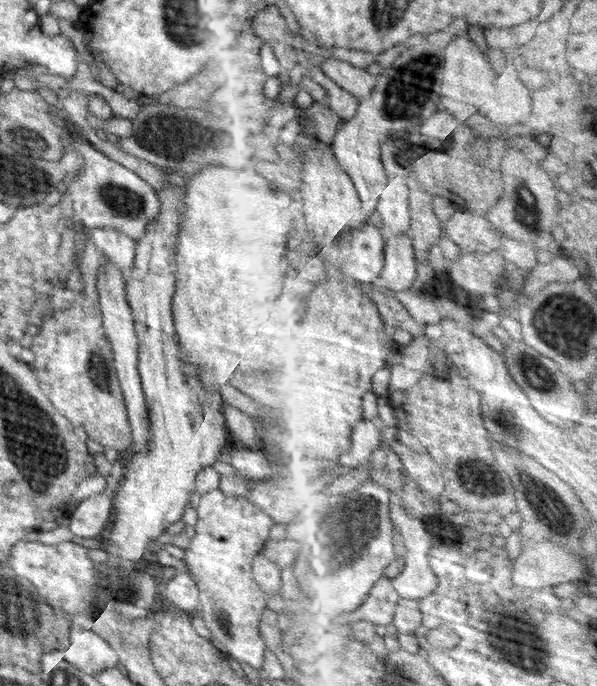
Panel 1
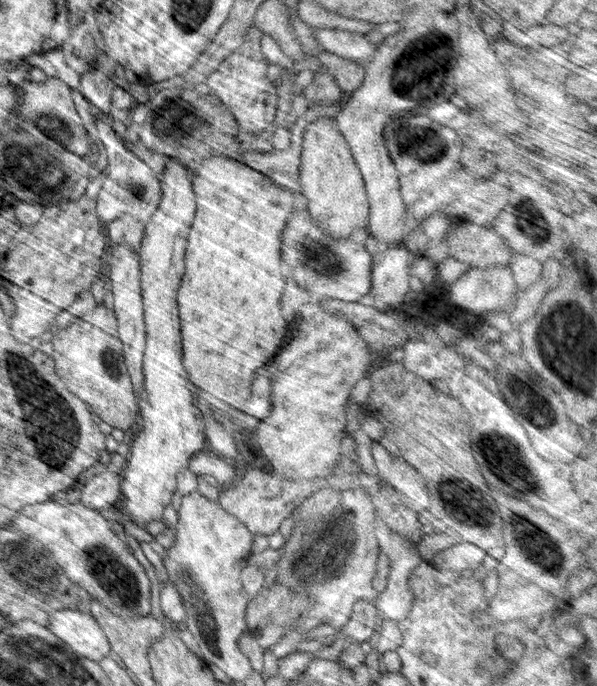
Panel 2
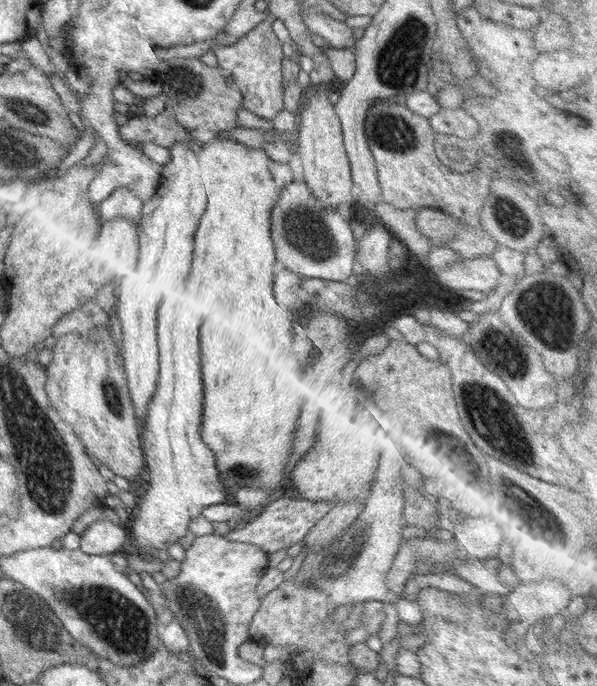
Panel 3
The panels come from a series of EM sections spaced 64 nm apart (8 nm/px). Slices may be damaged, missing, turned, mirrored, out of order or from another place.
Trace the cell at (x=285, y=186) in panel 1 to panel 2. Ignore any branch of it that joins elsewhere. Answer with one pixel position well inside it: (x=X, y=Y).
(x=290, y=161)

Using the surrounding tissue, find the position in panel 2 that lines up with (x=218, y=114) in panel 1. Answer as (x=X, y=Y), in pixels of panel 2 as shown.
(x=213, y=98)

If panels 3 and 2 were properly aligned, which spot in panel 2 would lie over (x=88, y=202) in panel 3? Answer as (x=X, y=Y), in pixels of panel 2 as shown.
(x=98, y=220)

